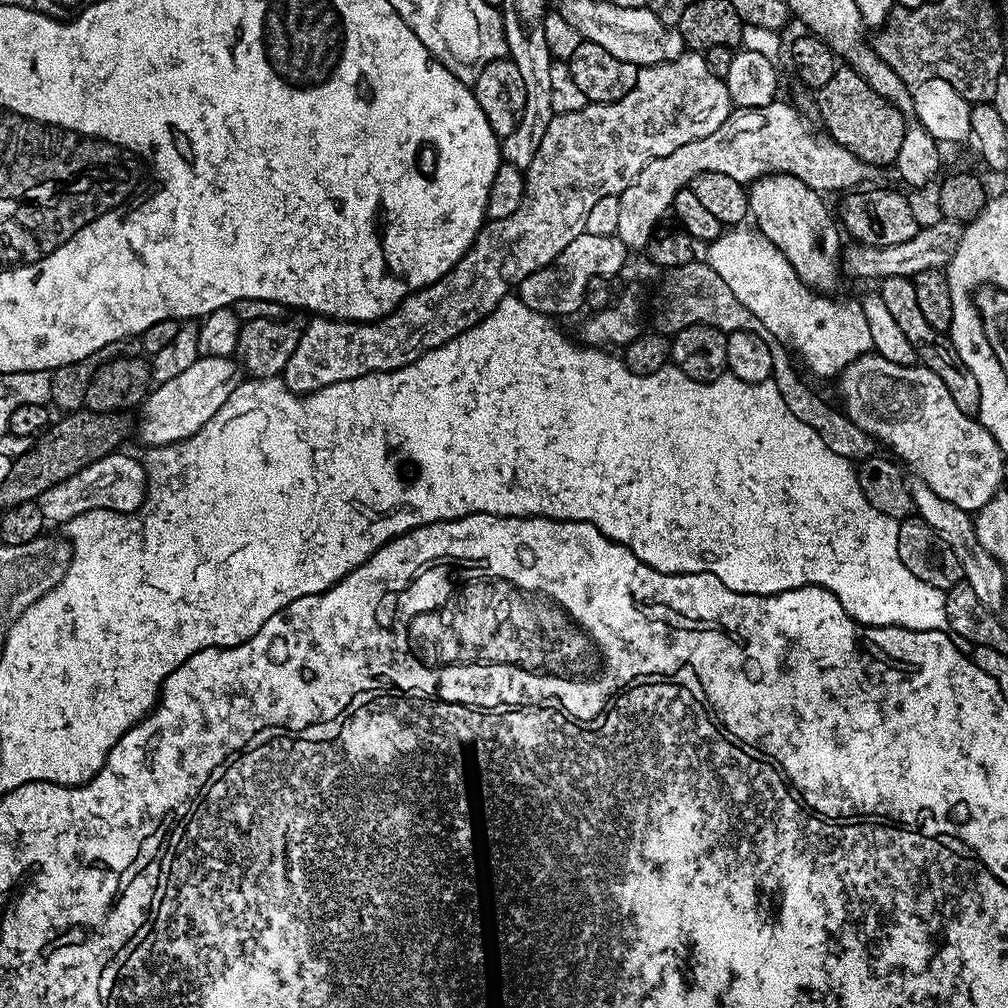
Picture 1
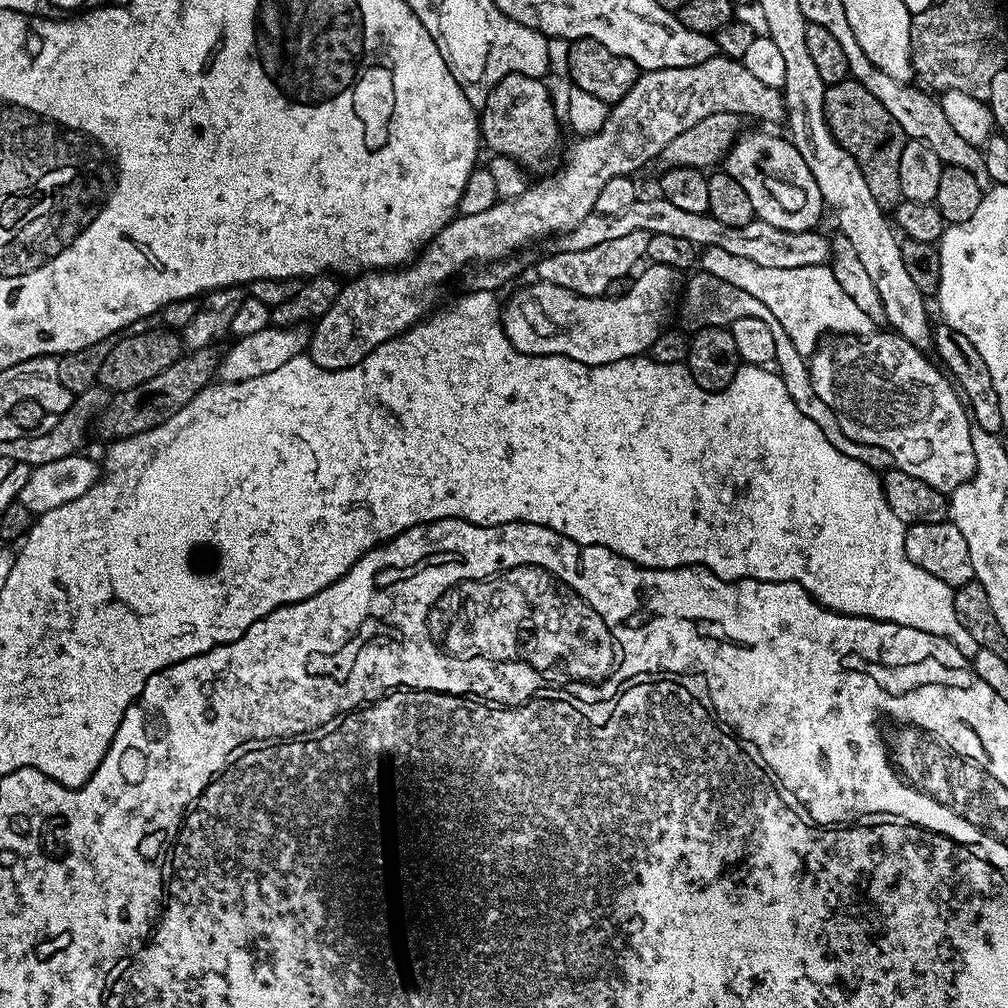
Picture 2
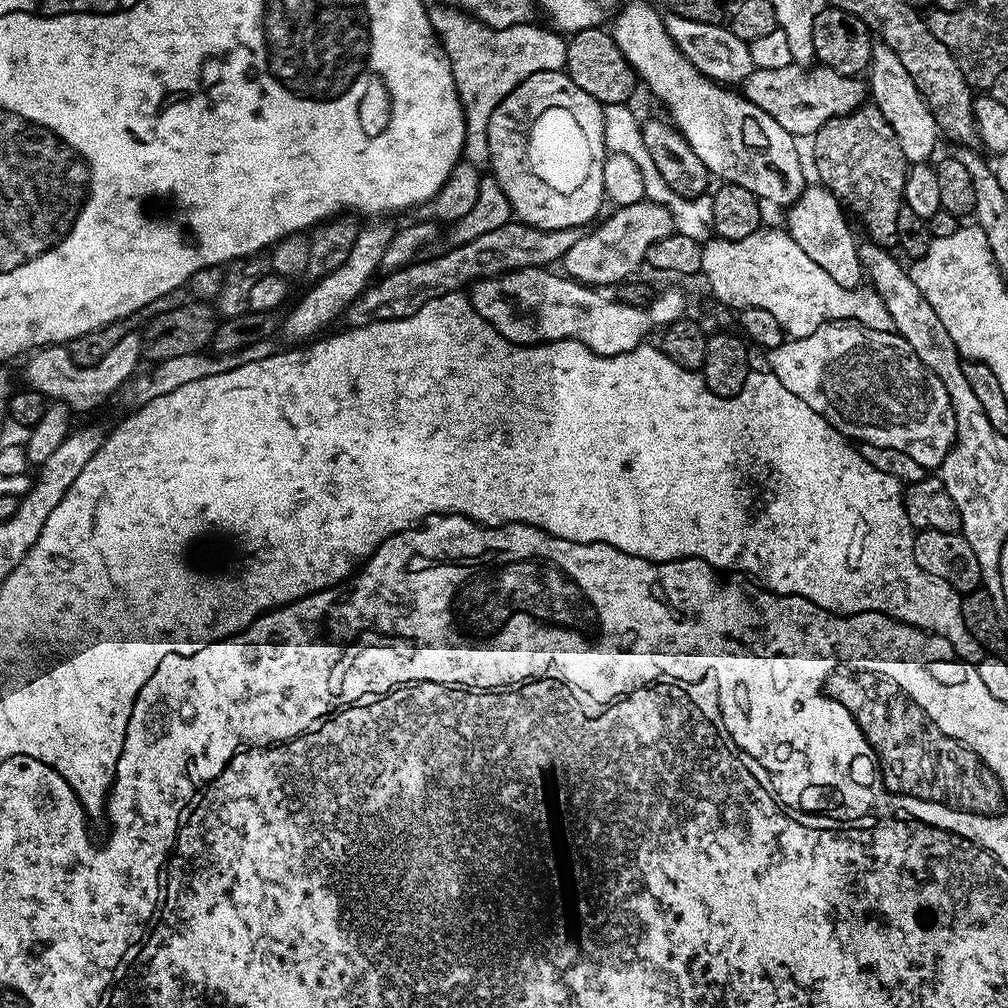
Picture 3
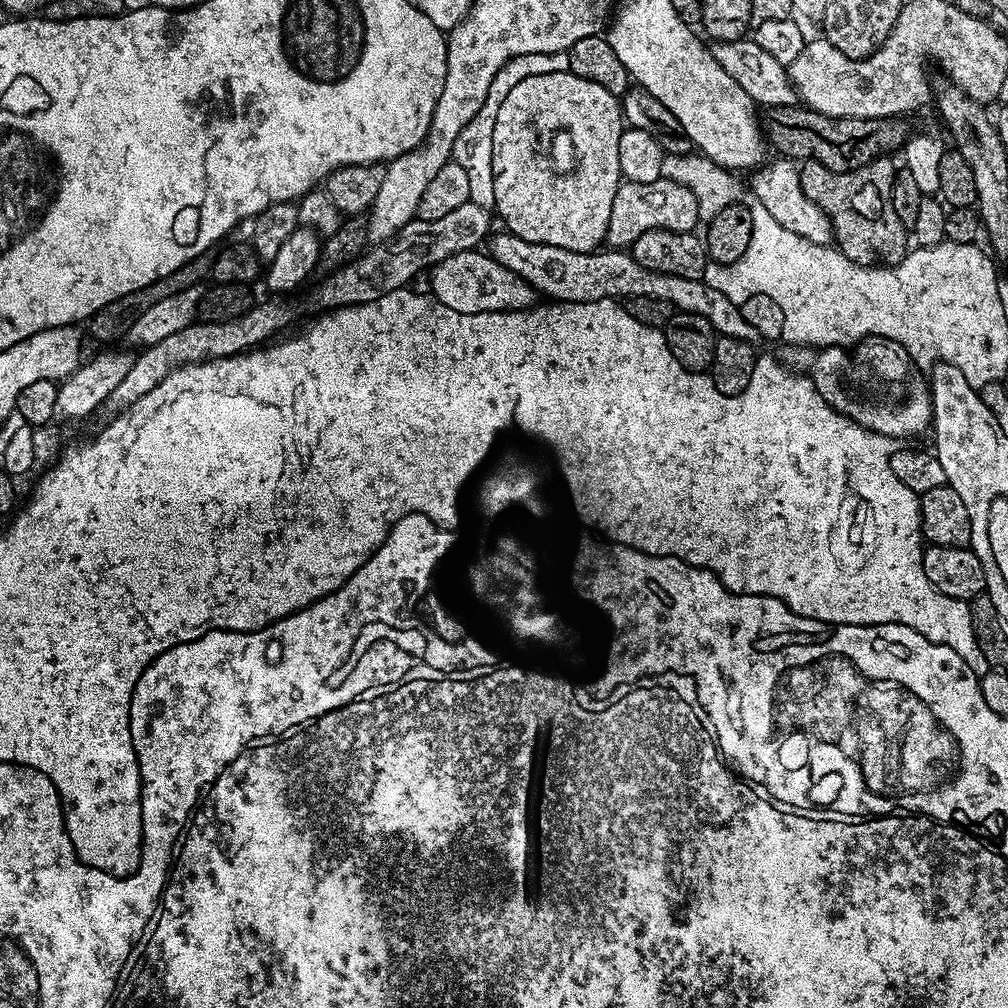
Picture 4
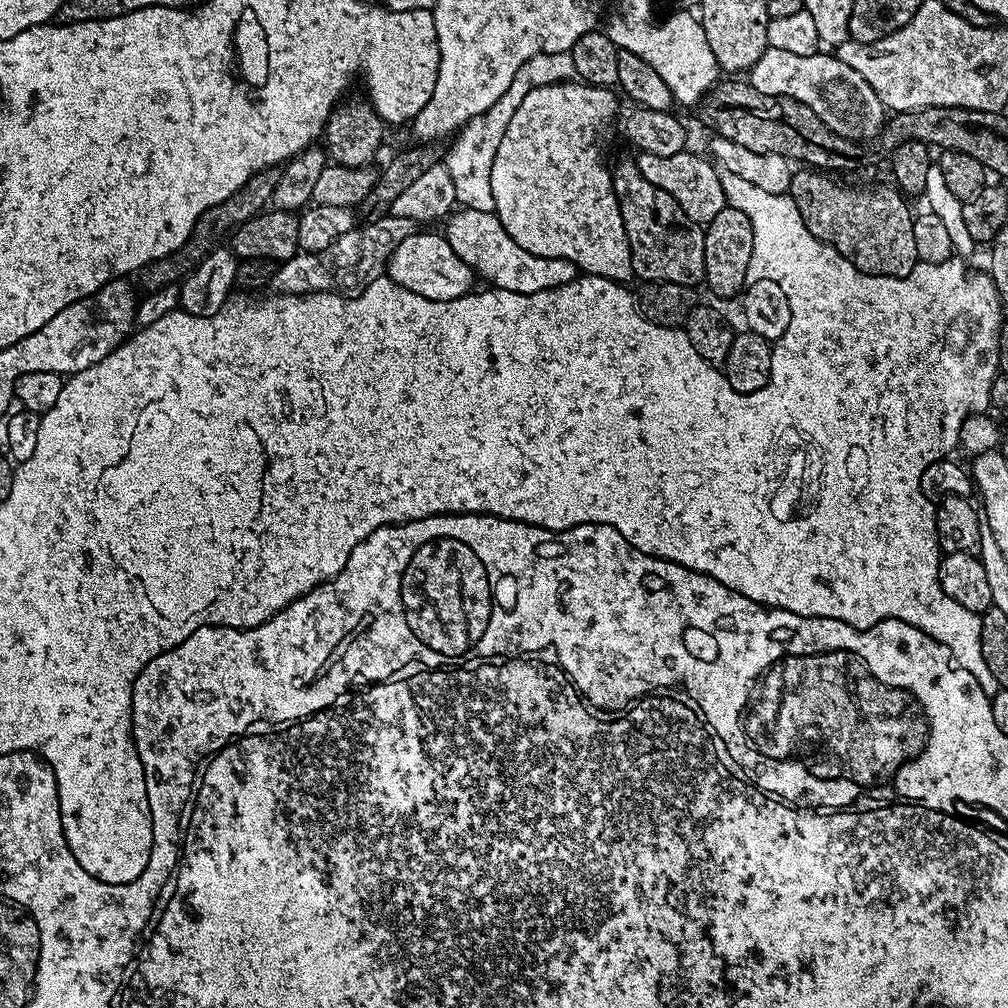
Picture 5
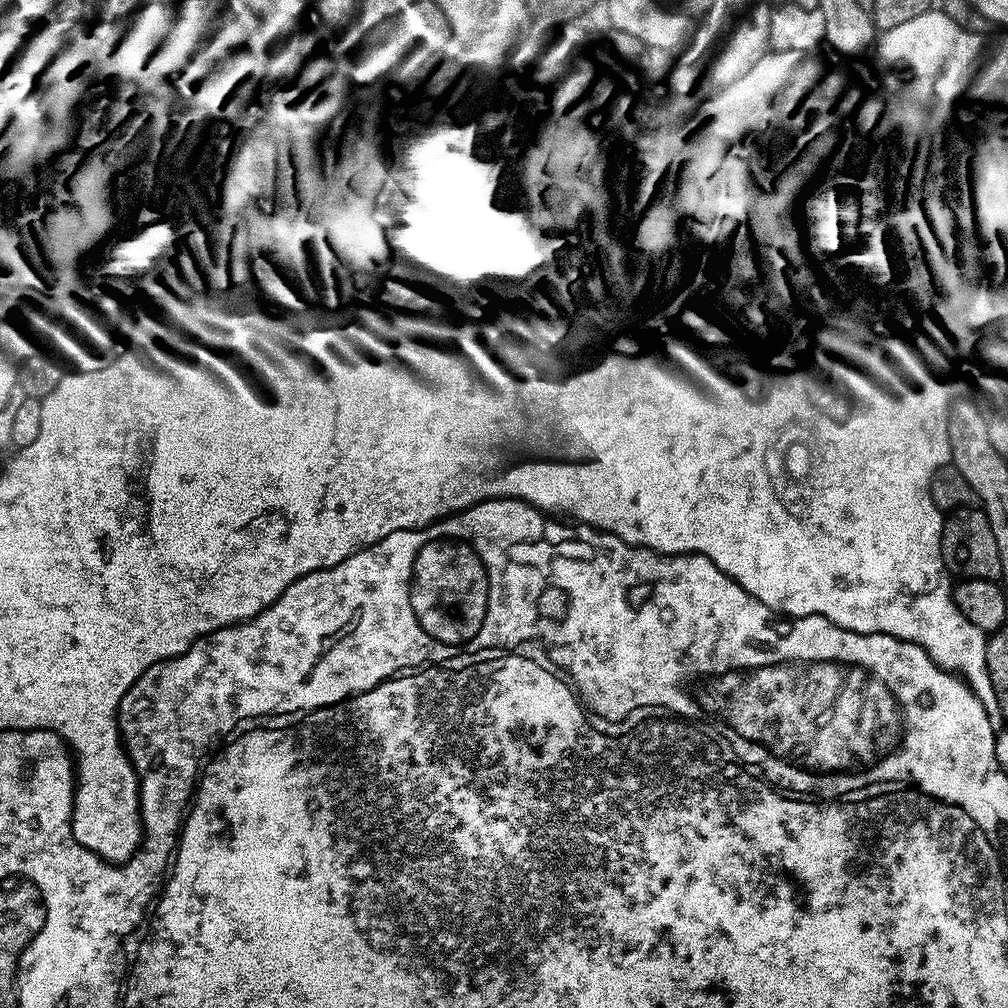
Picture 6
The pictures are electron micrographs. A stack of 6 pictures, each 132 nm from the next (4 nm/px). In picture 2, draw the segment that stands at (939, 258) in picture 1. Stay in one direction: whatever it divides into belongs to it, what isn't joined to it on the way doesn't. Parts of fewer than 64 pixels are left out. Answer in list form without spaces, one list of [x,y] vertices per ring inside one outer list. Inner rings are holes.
[[[638,198],[626,211],[613,216],[604,216],[594,211],[578,226],[569,232],[559,233],[555,237],[557,252],[577,252],[590,250],[590,246],[599,246],[601,242],[610,242],[614,238],[622,238],[626,234],[634,234],[634,230],[642,230],[649,234],[675,234],[677,238],[686,238],[686,242],[695,244],[701,249],[717,248],[727,250],[730,254],[738,254],[738,258],[746,258],[750,262],[758,262],[758,266],[770,266],[778,270],[794,270],[798,266],[827,265],[832,259],[832,241],[824,237],[820,230],[810,232],[791,232],[778,230],[778,226],[770,226],[765,220],[751,220],[746,226],[725,226],[718,218],[707,214],[690,214],[690,210],[681,210],[674,202],[663,198],[644,200]]]

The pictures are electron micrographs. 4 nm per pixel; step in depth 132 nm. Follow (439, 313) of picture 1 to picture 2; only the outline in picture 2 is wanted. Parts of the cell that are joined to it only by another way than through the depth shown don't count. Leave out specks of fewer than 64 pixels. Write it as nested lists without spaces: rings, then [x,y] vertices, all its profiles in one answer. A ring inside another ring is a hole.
[[[719,54],[711,56],[698,66],[689,68],[641,71],[631,90],[617,104],[611,105],[602,130],[598,130],[592,136],[573,139],[573,144],[569,146],[568,153],[564,156],[564,165],[553,176],[548,176],[537,184],[535,181],[522,194],[518,194],[518,198],[500,200],[482,214],[457,215],[429,244],[424,245],[419,255],[407,266],[399,270],[365,270],[355,278],[349,279],[352,281],[349,284],[345,283],[341,287],[338,298],[334,298],[334,306],[330,306],[330,310],[326,310],[326,314],[322,314],[320,319],[315,321],[310,332],[307,355],[311,356],[315,364],[326,370],[342,370],[346,366],[354,366],[362,362],[362,358],[366,358],[366,354],[373,352],[382,342],[392,340],[396,336],[403,336],[412,325],[425,319],[429,311],[428,291],[435,284],[450,279],[455,274],[456,268],[467,269],[473,262],[503,260],[519,253],[521,251],[519,248],[526,247],[531,240],[569,232],[574,226],[578,226],[578,222],[582,222],[582,218],[596,211],[598,193],[602,190],[602,186],[606,186],[606,182],[610,182],[610,178],[636,174],[643,164],[650,163],[652,159],[655,161],[660,151],[670,146],[670,142],[674,142],[674,138],[678,138],[682,130],[690,130],[690,126],[702,122],[702,118],[710,118],[710,114],[719,112],[729,112],[741,118],[753,116],[756,120],[783,121],[786,116],[784,93],[781,89],[771,88],[758,82],[758,78],[754,78],[754,74],[746,70],[743,62],[729,60],[727,56]]]

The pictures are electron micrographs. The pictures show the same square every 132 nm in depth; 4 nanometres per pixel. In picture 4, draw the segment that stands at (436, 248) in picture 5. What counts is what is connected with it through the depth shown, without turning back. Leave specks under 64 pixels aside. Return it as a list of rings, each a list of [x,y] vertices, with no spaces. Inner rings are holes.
[[[479,249],[460,251],[458,254],[433,265],[432,295],[455,313],[476,314],[498,311],[520,311],[531,307],[536,300],[536,291],[508,267],[502,266],[489,253]]]

